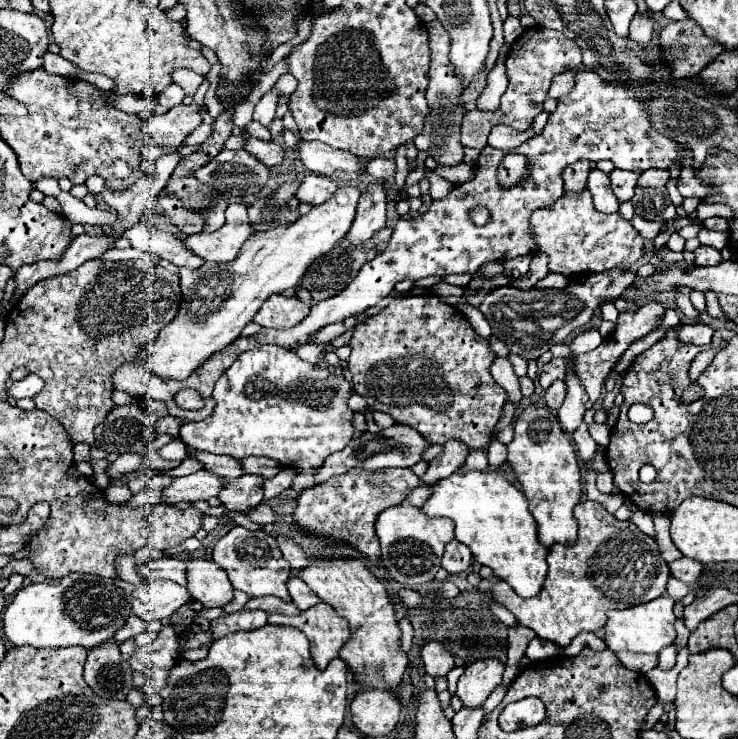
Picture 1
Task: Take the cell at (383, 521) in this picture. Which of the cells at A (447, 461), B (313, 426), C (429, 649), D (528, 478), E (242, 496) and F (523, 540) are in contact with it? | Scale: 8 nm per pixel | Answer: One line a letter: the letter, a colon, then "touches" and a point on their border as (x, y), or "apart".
A: apart
B: apart
C: apart
D: apart
E: apart
F: touches (440, 516)

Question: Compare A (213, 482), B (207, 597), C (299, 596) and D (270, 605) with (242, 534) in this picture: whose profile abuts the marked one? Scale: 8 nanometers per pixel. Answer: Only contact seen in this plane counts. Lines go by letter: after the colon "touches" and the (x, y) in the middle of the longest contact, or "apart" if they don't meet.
A: apart
B: touches (225, 571)
C: touches (287, 588)
D: touches (271, 595)

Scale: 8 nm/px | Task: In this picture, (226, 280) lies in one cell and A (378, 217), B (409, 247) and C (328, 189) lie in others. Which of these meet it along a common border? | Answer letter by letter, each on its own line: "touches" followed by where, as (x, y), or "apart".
A: touches (354, 215)
B: touches (192, 373)
C: touches (327, 199)

